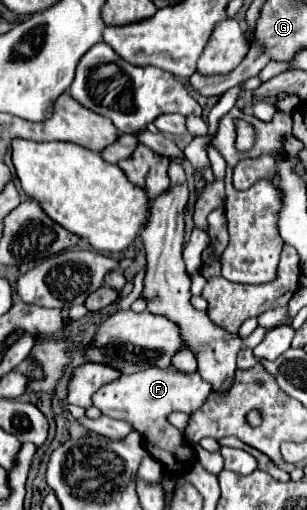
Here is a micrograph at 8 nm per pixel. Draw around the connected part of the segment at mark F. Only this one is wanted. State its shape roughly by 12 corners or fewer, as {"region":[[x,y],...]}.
{"region":[[174,367],[120,375],[92,405],[134,425],[168,475],[194,449],[168,423],[198,409],[212,385]]}

